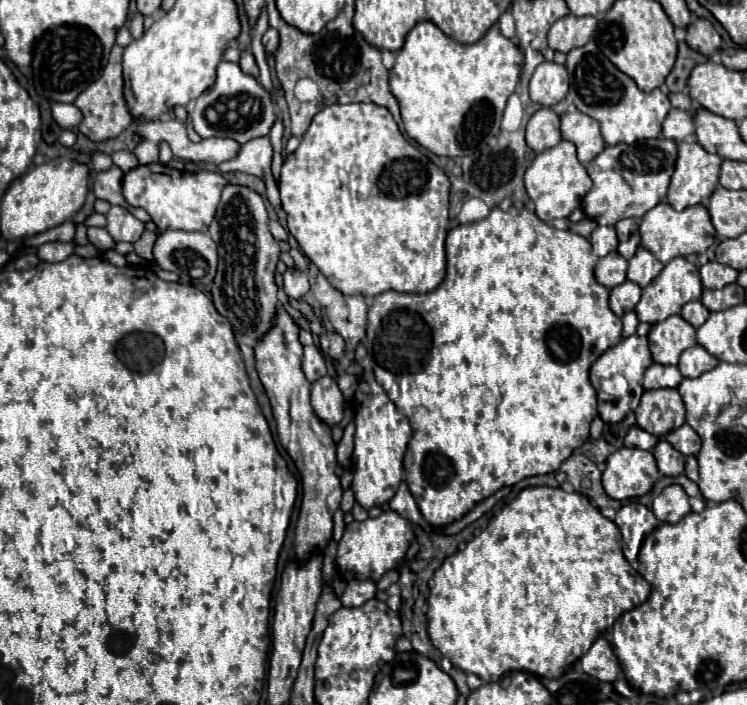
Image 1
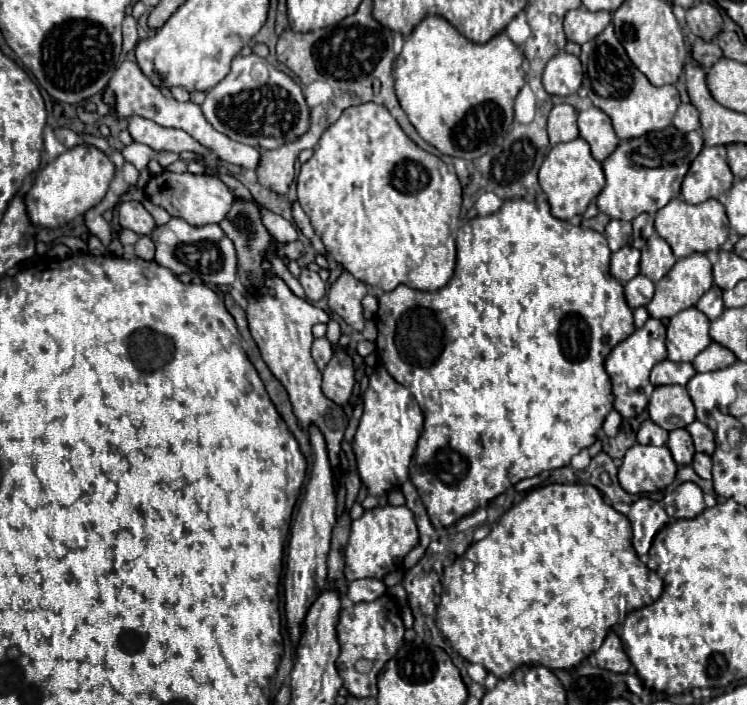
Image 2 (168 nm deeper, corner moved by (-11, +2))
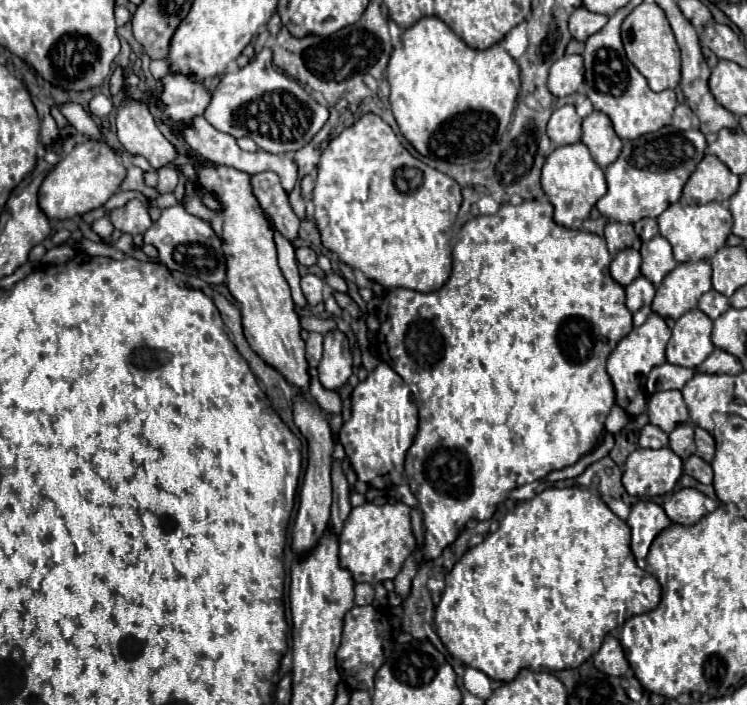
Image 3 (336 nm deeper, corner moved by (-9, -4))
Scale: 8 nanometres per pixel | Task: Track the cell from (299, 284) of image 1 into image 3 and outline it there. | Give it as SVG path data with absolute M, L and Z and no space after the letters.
M307 274L301 278L301 290L311 306L317 306L323 300L323 280L315 274Z

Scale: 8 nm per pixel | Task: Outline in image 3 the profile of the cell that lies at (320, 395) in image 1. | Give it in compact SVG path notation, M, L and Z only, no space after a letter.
M329 330L323 340L323 360L319 362L319 380L327 390L339 390L353 374L349 340L341 330Z

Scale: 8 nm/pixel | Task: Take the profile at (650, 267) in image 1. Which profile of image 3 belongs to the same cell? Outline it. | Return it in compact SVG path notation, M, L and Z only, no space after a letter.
M655 236L649 242L641 246L641 274L649 278L655 286L661 284L661 280L677 266L677 260L673 258L671 244L663 236Z

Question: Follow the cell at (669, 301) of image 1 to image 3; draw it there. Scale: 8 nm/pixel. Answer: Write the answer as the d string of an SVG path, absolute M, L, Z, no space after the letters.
M707 260L683 262L669 272L657 288L651 304L655 314L663 318L681 318L689 310L697 308L699 298L711 290L711 266Z

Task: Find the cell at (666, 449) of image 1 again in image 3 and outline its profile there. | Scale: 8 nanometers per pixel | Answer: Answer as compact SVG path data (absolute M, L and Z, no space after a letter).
M689 422L679 424L671 434L669 434L669 448L681 456L683 460L689 458L691 454L695 454L695 440L693 440L693 426L689 426Z

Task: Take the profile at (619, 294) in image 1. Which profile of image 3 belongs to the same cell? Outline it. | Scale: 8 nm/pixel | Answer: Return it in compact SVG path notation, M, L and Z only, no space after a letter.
M639 276L629 286L625 286L625 292L627 292L627 308L631 312L637 312L641 306L649 306L653 302L655 286L645 276Z

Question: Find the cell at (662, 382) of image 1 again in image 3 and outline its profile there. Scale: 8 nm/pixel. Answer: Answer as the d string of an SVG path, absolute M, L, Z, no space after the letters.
M661 364L661 366L655 366L651 372L649 372L649 378L647 378L647 392L653 394L653 392L659 392L659 390L681 390L683 384L693 378L695 370L691 368L683 368L683 366L675 366L675 364Z

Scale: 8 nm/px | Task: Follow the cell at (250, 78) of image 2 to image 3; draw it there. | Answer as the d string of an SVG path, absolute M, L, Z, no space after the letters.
M263 48L245 68L225 72L205 110L205 120L235 138L251 136L261 150L273 154L297 152L323 128L329 118L327 106L319 104L297 80L273 68L271 50Z

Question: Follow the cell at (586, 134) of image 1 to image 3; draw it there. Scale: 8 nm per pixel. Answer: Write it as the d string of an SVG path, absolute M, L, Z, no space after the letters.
M593 112L583 120L583 138L581 142L589 148L593 160L607 168L621 152L621 138L615 134L613 124L607 114Z

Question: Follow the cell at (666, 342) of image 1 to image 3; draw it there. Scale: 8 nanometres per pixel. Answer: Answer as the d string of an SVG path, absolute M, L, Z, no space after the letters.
M695 308L683 314L673 326L667 344L667 362L695 370L715 348L711 342L711 328L711 318L701 310Z

